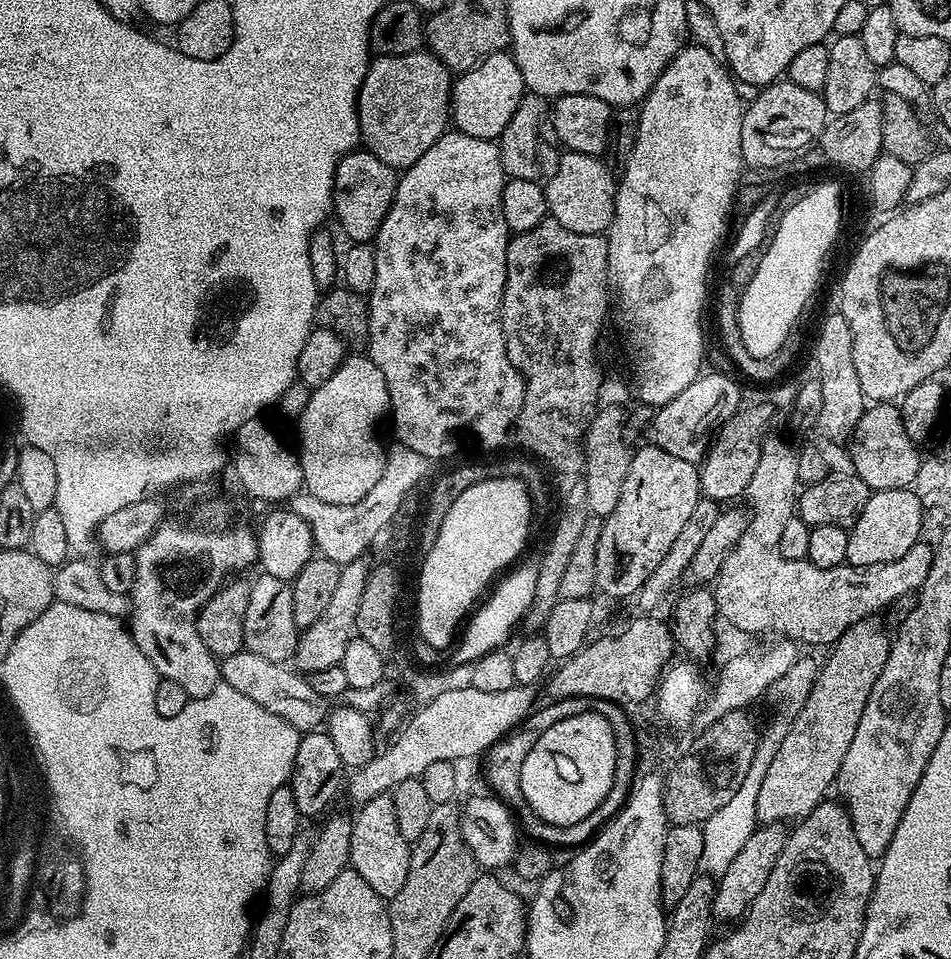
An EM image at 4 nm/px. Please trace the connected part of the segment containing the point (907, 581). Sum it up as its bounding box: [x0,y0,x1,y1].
[714,458,933,645]

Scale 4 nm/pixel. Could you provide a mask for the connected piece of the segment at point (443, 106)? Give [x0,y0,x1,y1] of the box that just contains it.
[356,50,453,170]

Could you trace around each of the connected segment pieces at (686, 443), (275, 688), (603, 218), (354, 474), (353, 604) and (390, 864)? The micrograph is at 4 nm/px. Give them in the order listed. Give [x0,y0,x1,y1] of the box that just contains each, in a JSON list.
[[651,372,741,465],[220,650,330,734],[544,151,617,236],[298,354,389,506],[294,559,370,673],[348,795,412,898]]

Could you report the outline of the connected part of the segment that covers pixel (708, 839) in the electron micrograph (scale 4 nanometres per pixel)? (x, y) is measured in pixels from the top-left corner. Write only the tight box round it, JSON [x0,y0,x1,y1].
[700,720,786,878]

